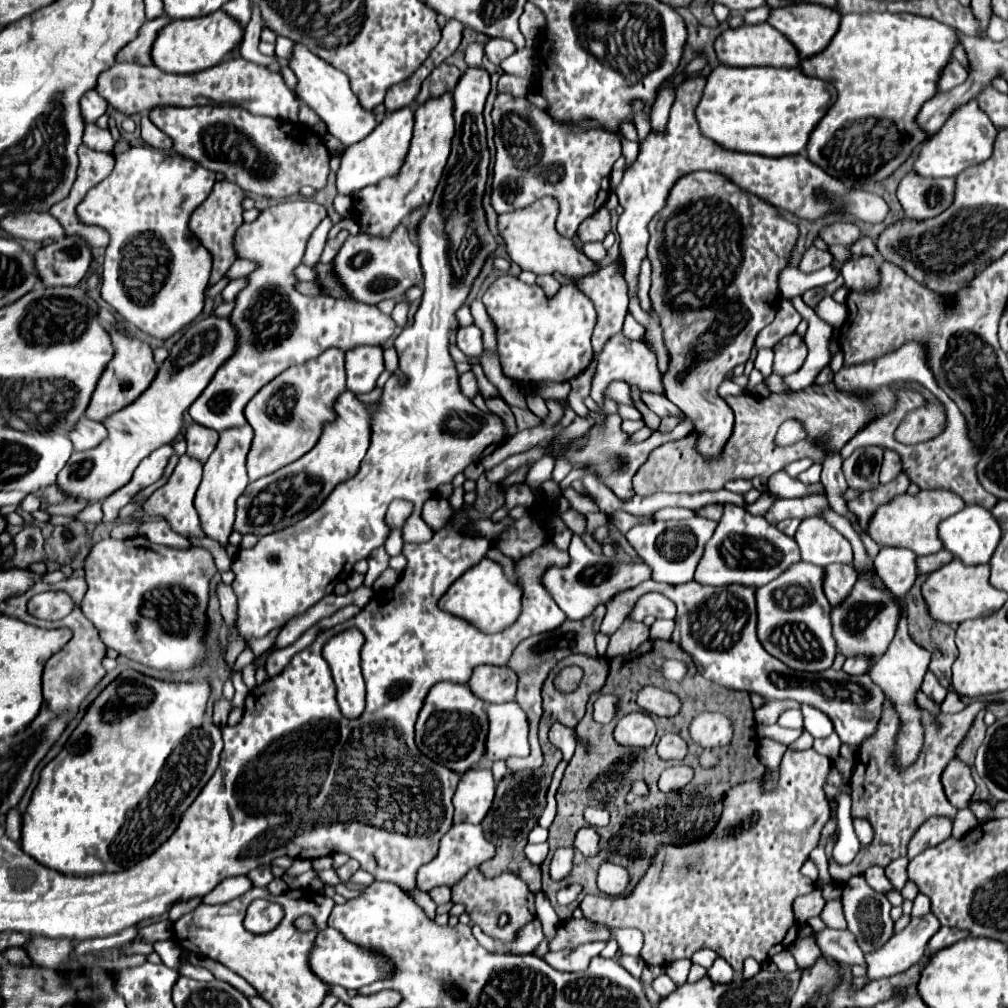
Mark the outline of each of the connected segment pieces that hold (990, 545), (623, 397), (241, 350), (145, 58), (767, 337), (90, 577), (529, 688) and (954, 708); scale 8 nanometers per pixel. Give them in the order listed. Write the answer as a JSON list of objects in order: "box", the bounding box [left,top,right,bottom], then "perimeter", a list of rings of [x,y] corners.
[{"box":[938,506,1002,566],"perimeter":[[[966,506],[964,510],[956,512],[954,516],[946,518],[944,522],[940,522],[938,536],[944,544],[944,548],[950,550],[954,554],[954,558],[964,562],[964,566],[976,566],[976,564],[988,564],[994,548],[998,546],[1002,530],[1000,530],[998,522],[994,520],[994,516],[986,508]]]},{"box":[604,382,636,406],"perimeter":[[[610,382],[608,390],[604,392],[606,400],[614,400],[616,404],[626,404],[626,406],[636,406],[632,400],[632,390],[626,382]]]},{"box":[188,198,396,432],"perimeter":[[[296,198],[262,210],[252,224],[244,222],[236,232],[232,242],[232,246],[236,246],[236,258],[254,260],[256,270],[246,276],[248,284],[236,296],[236,306],[228,318],[240,334],[236,354],[220,366],[212,382],[204,388],[204,394],[200,394],[188,410],[198,424],[216,432],[244,426],[244,406],[264,384],[286,368],[304,364],[332,346],[342,350],[366,344],[382,346],[394,334],[396,322],[376,306],[352,302],[348,298],[304,296],[296,290],[298,278],[294,270],[302,264],[310,234],[324,218],[324,206],[306,198]]]},{"box":[116,16,170,66],"perimeter":[[[160,16],[156,20],[150,20],[150,22],[144,22],[144,26],[140,28],[140,34],[128,42],[128,46],[124,46],[118,54],[116,54],[116,62],[136,62],[136,64],[142,64],[142,66],[148,66],[152,64],[150,60],[150,48],[152,48],[152,42],[158,34],[158,30],[162,26],[166,26],[170,22],[168,16]]]},{"box":[756,298,800,348],"perimeter":[[[783,298],[778,307],[778,314],[774,318],[774,322],[764,328],[758,338],[756,338],[756,346],[758,348],[772,348],[776,342],[780,342],[784,336],[794,334],[796,328],[800,324],[800,314],[792,308],[790,299]]]},{"box":[82,538,216,670],"perimeter":[[[106,538],[106,540],[100,540],[96,542],[92,548],[90,548],[90,554],[86,556],[86,562],[84,562],[84,572],[86,572],[86,582],[88,582],[88,592],[82,600],[82,612],[84,616],[96,626],[96,630],[100,632],[100,638],[102,642],[116,650],[118,654],[130,658],[130,660],[136,660],[140,664],[148,664],[152,668],[168,668],[168,670],[184,670],[192,664],[196,664],[200,660],[200,638],[202,638],[202,632],[204,632],[204,622],[206,622],[206,604],[208,604],[208,590],[210,590],[210,578],[216,574],[216,566],[212,562],[212,556],[204,550],[204,548],[190,548],[190,550],[176,550],[176,548],[168,548],[168,546],[158,546],[158,544],[152,544],[150,540],[146,538],[126,538],[126,540],[114,540],[114,538]]]},{"box":[508,605,606,772],"perimeter":[[[605,605],[596,606],[596,610],[582,620],[566,620],[562,626],[558,626],[552,632],[546,634],[538,634],[538,636],[530,636],[524,642],[520,642],[520,646],[516,646],[516,652],[512,652],[512,658],[508,660],[508,668],[512,668],[518,674],[518,692],[516,692],[516,702],[520,704],[520,708],[526,712],[528,716],[528,724],[530,724],[530,754],[526,758],[510,758],[508,760],[508,770],[514,772],[514,764],[516,764],[516,772],[518,770],[538,770],[544,764],[542,758],[542,750],[538,744],[538,722],[542,718],[542,684],[548,676],[548,672],[556,666],[556,662],[560,662],[562,658],[566,658],[568,654],[586,654],[596,658],[596,646],[594,646],[594,636],[599,631],[602,618],[606,613]]]},{"box":[942,690,964,712],"perimeter":[[[950,690],[948,692],[948,696],[944,698],[944,702],[942,702],[942,712],[960,712],[964,708],[964,704],[962,704],[962,700]]]}]

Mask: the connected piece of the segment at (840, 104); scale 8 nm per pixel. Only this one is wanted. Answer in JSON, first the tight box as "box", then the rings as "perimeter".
{"box":[800,12,956,184],"perimeter":[[[890,12],[844,14],[830,44],[814,54],[814,58],[800,60],[800,70],[804,70],[804,74],[830,82],[836,86],[838,94],[836,102],[828,108],[828,114],[820,120],[820,126],[812,132],[812,142],[808,142],[806,150],[808,160],[816,162],[816,166],[834,178],[840,178],[844,184],[858,184],[870,178],[882,180],[890,176],[908,158],[912,148],[926,140],[926,134],[920,134],[914,118],[922,104],[936,94],[936,80],[940,70],[948,64],[956,42],[954,28],[932,18]]]}

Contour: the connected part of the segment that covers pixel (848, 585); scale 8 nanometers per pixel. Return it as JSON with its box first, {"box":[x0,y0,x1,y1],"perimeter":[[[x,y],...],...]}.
{"box":[824,566,856,604],"perimeter":[[[826,566],[824,568],[824,594],[830,604],[840,604],[856,584],[856,570],[852,566]]]}

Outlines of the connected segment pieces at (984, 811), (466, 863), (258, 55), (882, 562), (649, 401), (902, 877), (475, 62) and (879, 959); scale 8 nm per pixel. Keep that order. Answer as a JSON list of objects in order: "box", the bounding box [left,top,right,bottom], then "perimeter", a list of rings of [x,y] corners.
[{"box":[970,802,990,822],"perimeter":[[[970,802],[970,808],[974,810],[978,822],[990,820],[990,804],[986,804],[986,802]]]},{"box":[418,824,494,892],"perimeter":[[[454,824],[444,834],[444,838],[440,842],[438,856],[418,870],[418,890],[430,892],[436,886],[454,886],[456,882],[460,882],[460,878],[464,878],[464,874],[468,874],[468,870],[480,866],[482,862],[490,860],[492,856],[494,856],[494,846],[484,838],[484,832],[480,826],[476,826],[476,824]]]},{"box":[239,4,276,66],"perimeter":[[[254,4],[254,6],[252,6],[251,20],[245,28],[239,51],[243,58],[254,63],[267,66],[276,61],[274,57],[263,55],[258,49],[262,27],[263,22],[260,14],[260,8]]]},{"box":[874,548,918,596],"perimeter":[[[882,548],[874,558],[878,576],[882,578],[884,586],[896,596],[904,596],[914,584],[914,578],[918,574],[914,558],[916,554],[906,548]]]},{"box":[642,392,686,422],"perimeter":[[[644,392],[644,394],[642,394],[642,402],[644,402],[654,414],[658,414],[660,418],[666,418],[666,416],[680,416],[680,422],[686,418],[680,408],[676,408],[672,402],[668,402],[666,396],[660,396],[660,394],[646,394],[646,392]]]},{"box":[885,856,909,890],"perimeter":[[[907,856],[900,857],[898,860],[894,860],[890,866],[885,868],[885,874],[888,880],[892,882],[892,886],[896,890],[902,890],[904,884],[908,880],[907,867],[909,864],[909,859]]]},{"box":[466,42,484,66],"perimeter":[[[472,42],[466,46],[466,64],[468,66],[482,66],[482,58],[484,58],[484,50],[480,42]]]},{"box":[866,914,940,978],"perimeter":[[[934,914],[912,918],[902,932],[888,940],[888,944],[872,954],[866,954],[868,978],[888,978],[914,966],[922,958],[926,944],[936,930],[940,930],[940,922]]]}]

